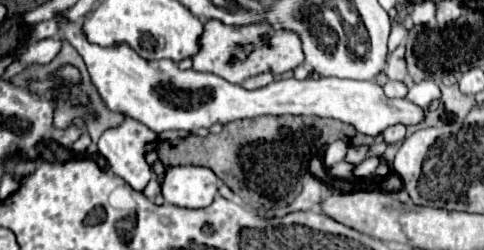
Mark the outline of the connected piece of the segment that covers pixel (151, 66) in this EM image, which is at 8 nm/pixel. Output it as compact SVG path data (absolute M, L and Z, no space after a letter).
M62 22L62 36L78 50L84 58L92 84L96 86L102 102L110 112L118 112L122 116L130 116L142 124L146 124L156 134L166 130L184 130L196 132L198 128L210 128L212 124L228 124L238 118L256 118L266 114L314 114L322 118L336 118L340 122L352 124L358 132L378 136L388 126L394 124L418 124L422 120L422 108L414 106L406 98L386 98L382 88L376 82L366 80L340 80L340 78L280 78L262 90L242 90L242 86L234 86L216 74L202 74L196 70L180 70L176 62L170 60L144 60L140 58L128 44L116 46L94 46L82 38L82 30L78 30L80 22Z

